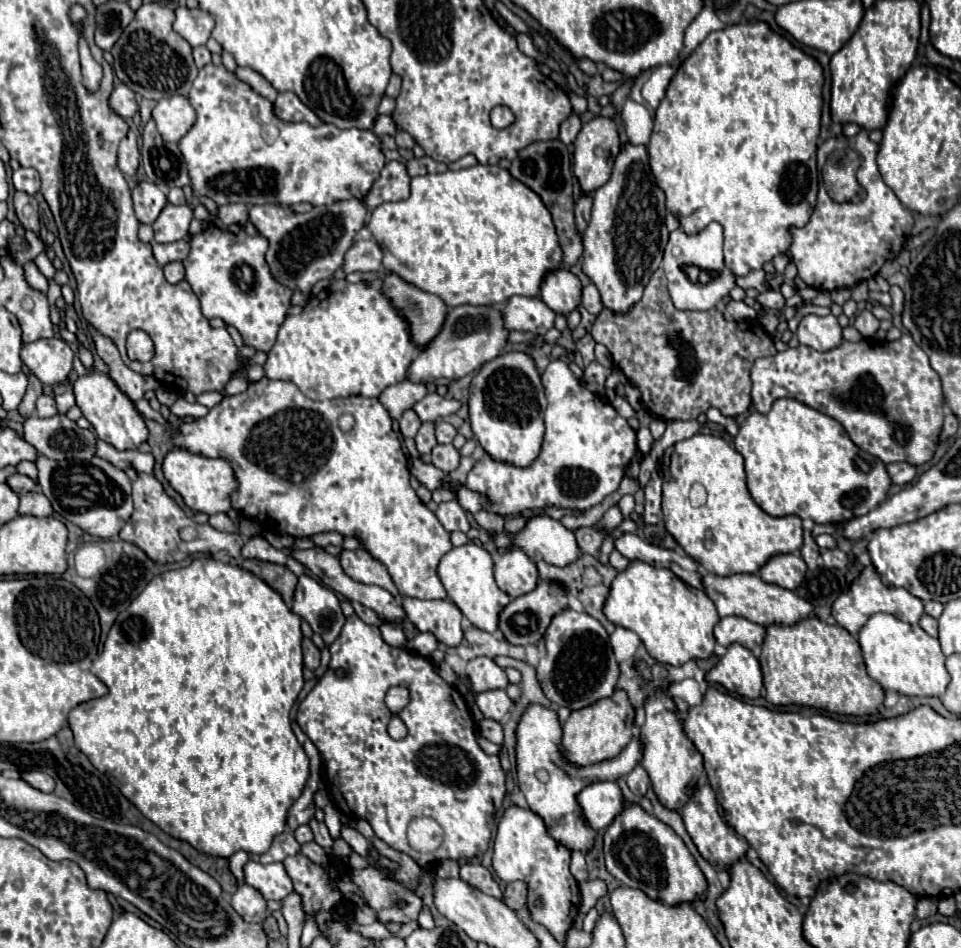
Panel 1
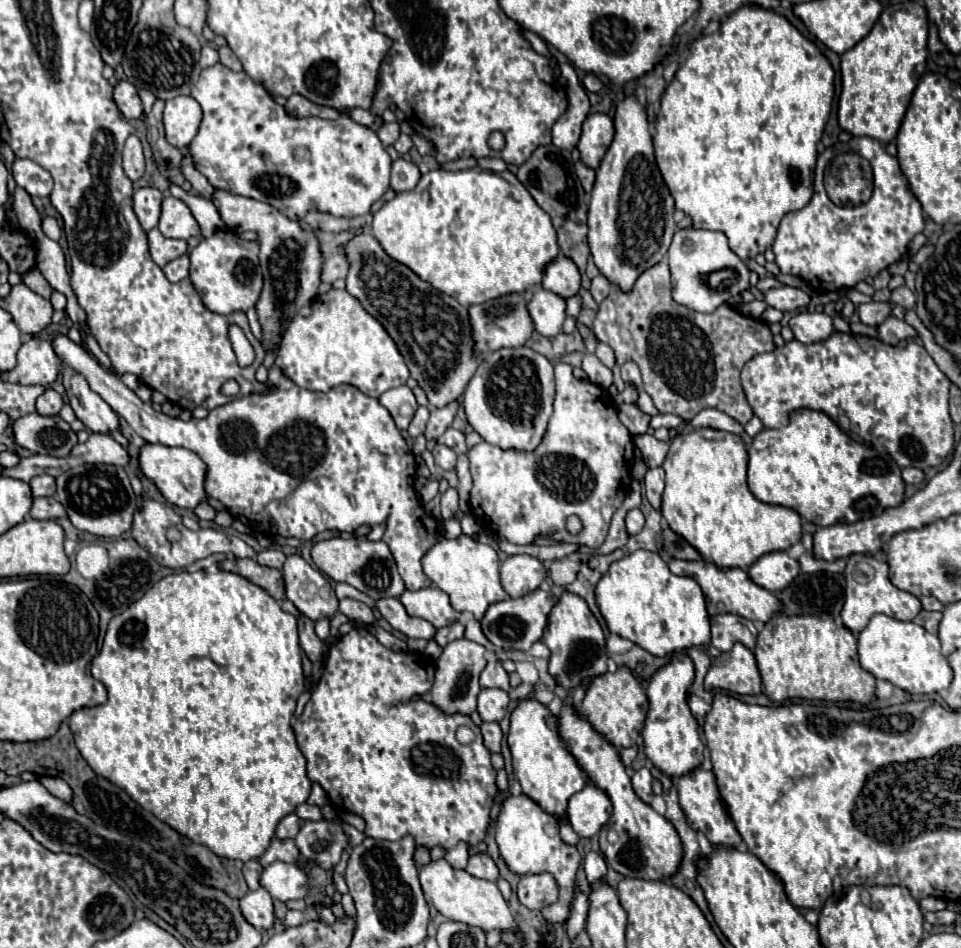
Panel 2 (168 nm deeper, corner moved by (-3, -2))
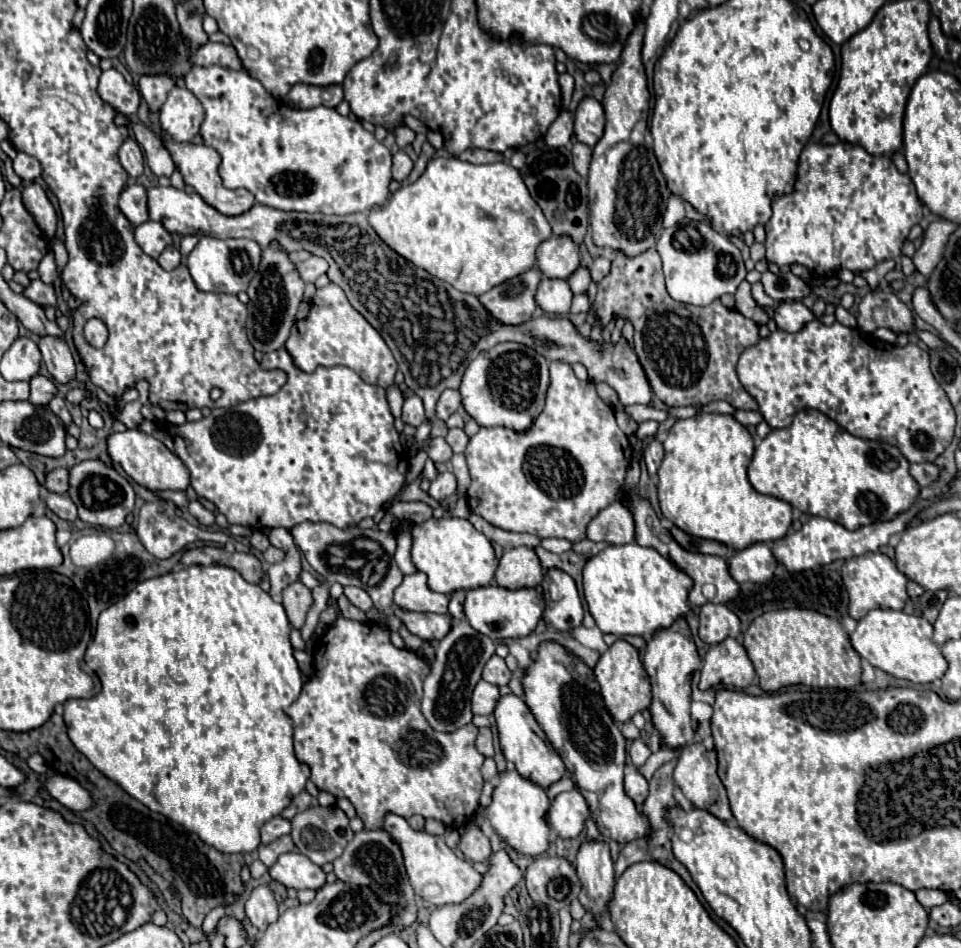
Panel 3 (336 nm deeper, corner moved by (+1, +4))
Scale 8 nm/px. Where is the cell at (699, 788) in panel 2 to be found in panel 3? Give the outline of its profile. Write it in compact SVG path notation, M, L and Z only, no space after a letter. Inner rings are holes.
M693 741L693 743L685 745L681 757L677 759L677 767L675 767L673 777L681 785L685 797L693 805L707 809L709 813L713 813L715 817L719 817L723 821L733 819L729 799L727 799L727 791L725 791L725 787L723 787L723 783L721 783L721 779L717 775L717 753L715 753L715 749L705 749L705 745L699 743L699 741Z

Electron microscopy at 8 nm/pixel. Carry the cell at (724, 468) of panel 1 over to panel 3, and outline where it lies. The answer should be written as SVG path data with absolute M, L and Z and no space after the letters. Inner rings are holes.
M697 413L691 419L677 419L663 443L665 457L657 471L661 513L679 529L701 539L715 539L731 549L745 549L755 541L777 541L791 527L791 505L769 495L761 495L747 479L747 465L753 457L753 435L735 421L733 415Z

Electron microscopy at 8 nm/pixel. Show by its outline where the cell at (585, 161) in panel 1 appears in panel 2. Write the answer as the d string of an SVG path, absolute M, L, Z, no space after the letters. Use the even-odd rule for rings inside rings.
M603 113L589 115L583 123L583 135L577 145L577 149L581 151L581 161L587 167L597 169L603 155L607 153L607 147L613 141L613 135L615 135L615 125L609 115Z

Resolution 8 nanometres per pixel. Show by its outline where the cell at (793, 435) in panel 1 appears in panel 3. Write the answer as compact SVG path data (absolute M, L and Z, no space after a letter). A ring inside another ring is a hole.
M815 409L799 411L789 427L773 429L755 447L749 465L749 481L759 493L777 497L801 513L827 517L845 529L859 529L859 525L871 525L871 521L891 521L891 517L905 513L919 495L919 483L911 477L909 461L899 449L889 443L855 437Z

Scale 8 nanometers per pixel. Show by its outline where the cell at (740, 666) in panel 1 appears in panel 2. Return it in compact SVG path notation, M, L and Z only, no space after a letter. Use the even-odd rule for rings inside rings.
M735 643L731 651L721 653L705 675L705 689L725 689L737 695L759 695L761 675L751 649Z

